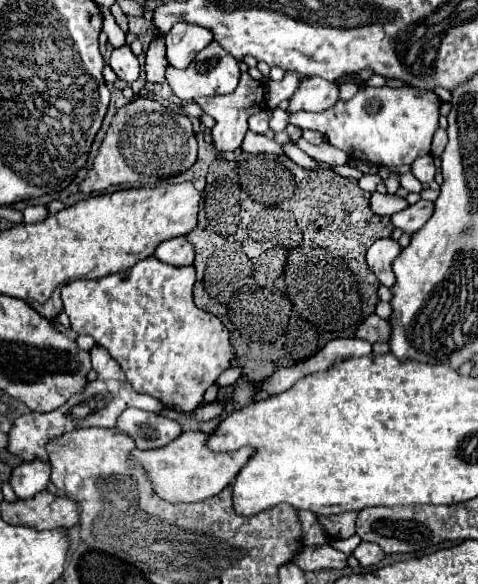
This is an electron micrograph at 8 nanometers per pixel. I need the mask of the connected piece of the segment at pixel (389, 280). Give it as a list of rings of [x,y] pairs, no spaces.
[[[379,239],[367,251],[367,265],[385,287],[395,285],[393,261],[397,259],[399,253],[401,253],[401,247],[393,239]]]

